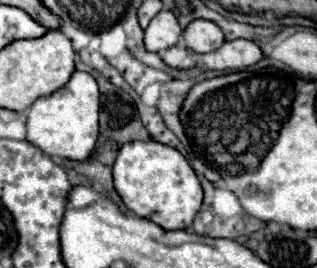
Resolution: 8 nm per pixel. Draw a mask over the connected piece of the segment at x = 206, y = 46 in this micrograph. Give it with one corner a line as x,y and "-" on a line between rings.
196,19
184,29
184,39
190,51
210,53
224,43
224,33
216,23
208,19

